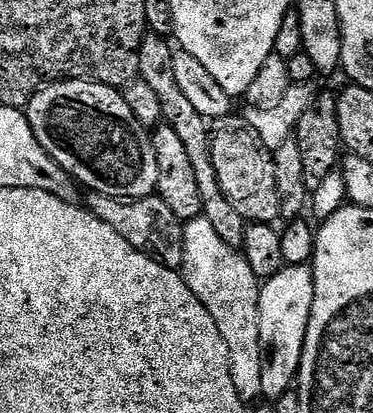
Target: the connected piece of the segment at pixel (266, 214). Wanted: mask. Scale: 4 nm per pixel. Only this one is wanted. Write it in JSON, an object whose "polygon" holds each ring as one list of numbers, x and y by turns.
{"polygon":[[235,116,220,117,209,129,211,158,217,171,217,183,225,199,229,199,233,207,237,207,244,221,270,225,278,222,281,217,275,159,272,150,265,147,261,135,257,135,257,131,249,127,246,116]]}

